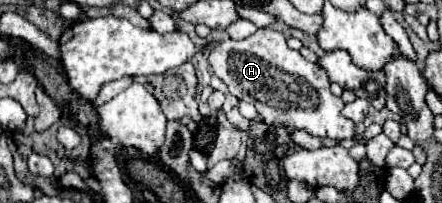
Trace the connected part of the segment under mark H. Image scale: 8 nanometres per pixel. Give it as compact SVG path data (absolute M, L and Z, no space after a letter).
M258 29L252 37L248 37L244 41L234 41L234 39L222 41L210 51L208 59L210 59L212 67L214 67L214 73L228 85L230 93L234 97L238 97L240 101L254 103L254 107L262 115L264 123L270 123L274 127L286 127L288 131L304 129L310 135L316 135L316 137L322 137L322 139L328 137L328 139L342 141L342 139L360 137L360 133L356 133L356 123L346 119L346 117L342 117L340 111L344 107L344 101L330 93L330 81L328 81L326 71L322 71L320 65L306 61L300 55L300 51L288 49L286 39L284 39L284 35L280 31Z

